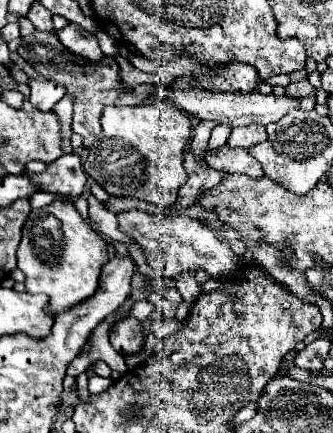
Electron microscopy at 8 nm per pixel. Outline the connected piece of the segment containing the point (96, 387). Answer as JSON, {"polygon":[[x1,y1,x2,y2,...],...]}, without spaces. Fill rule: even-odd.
{"polygon":[[94,375,88,379,88,390,90,394,97,394,105,391,112,384,113,380,111,378]]}

